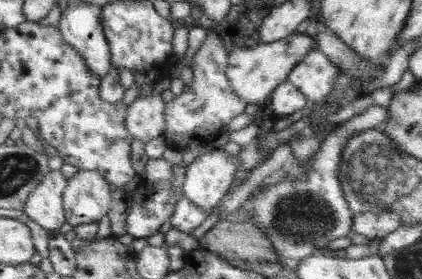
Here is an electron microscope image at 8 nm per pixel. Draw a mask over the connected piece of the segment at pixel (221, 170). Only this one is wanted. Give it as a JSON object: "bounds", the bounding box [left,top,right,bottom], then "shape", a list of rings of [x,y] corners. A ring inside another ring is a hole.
{"bounds":[182,148,238,214],"shape":[[[212,148],[211,153],[196,156],[186,167],[182,186],[184,194],[193,204],[197,204],[205,214],[220,202],[234,182],[234,172],[238,158],[226,155]]]}

